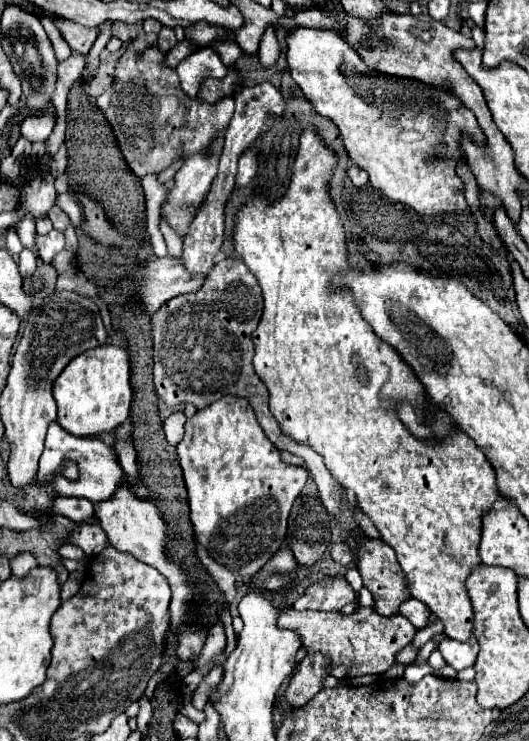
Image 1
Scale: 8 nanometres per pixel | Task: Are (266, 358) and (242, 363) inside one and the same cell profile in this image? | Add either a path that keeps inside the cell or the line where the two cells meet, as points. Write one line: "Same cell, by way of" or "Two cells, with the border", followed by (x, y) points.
Two cells, with the border (263, 304), (260, 323), (252, 334), (255, 346), (253, 367), (256, 374), (268, 387), (269, 407), (272, 413)

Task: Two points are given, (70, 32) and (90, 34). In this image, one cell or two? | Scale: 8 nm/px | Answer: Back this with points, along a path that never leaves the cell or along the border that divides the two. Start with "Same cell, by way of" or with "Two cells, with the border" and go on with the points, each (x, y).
Same cell, by way of (80, 33)

